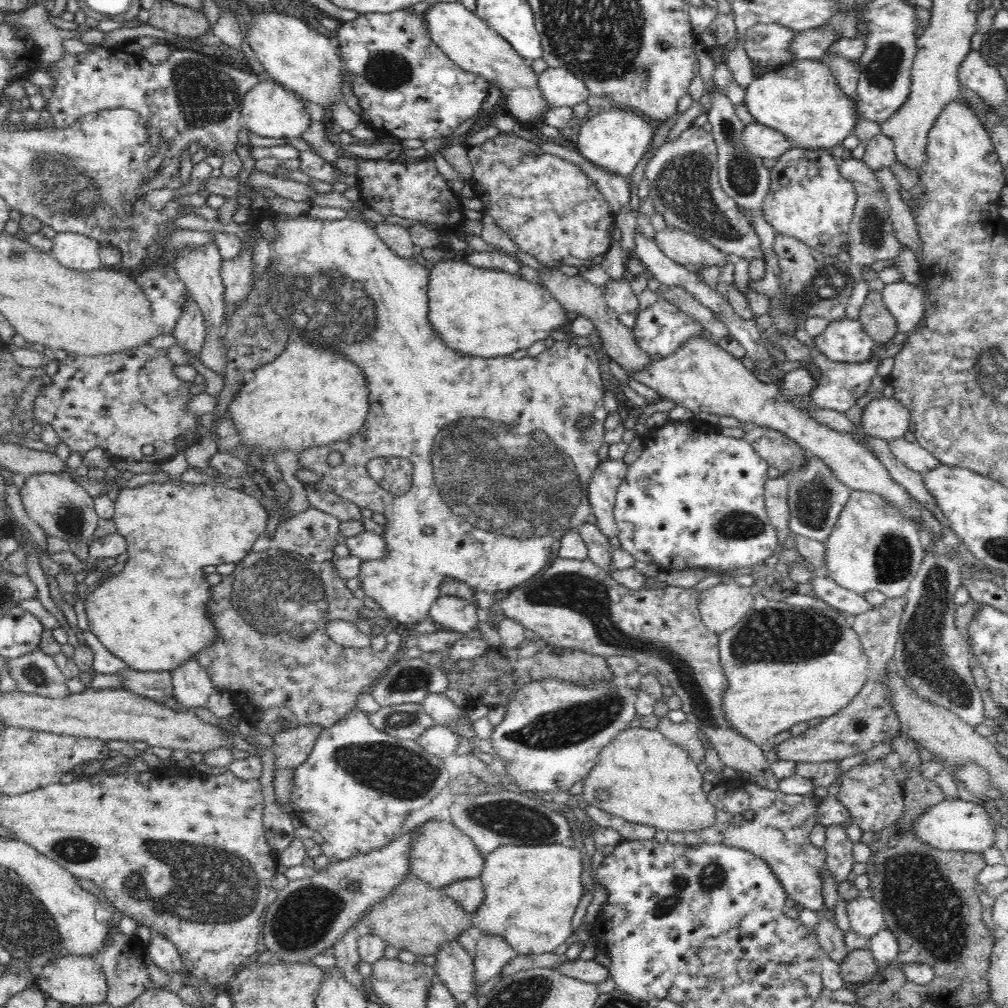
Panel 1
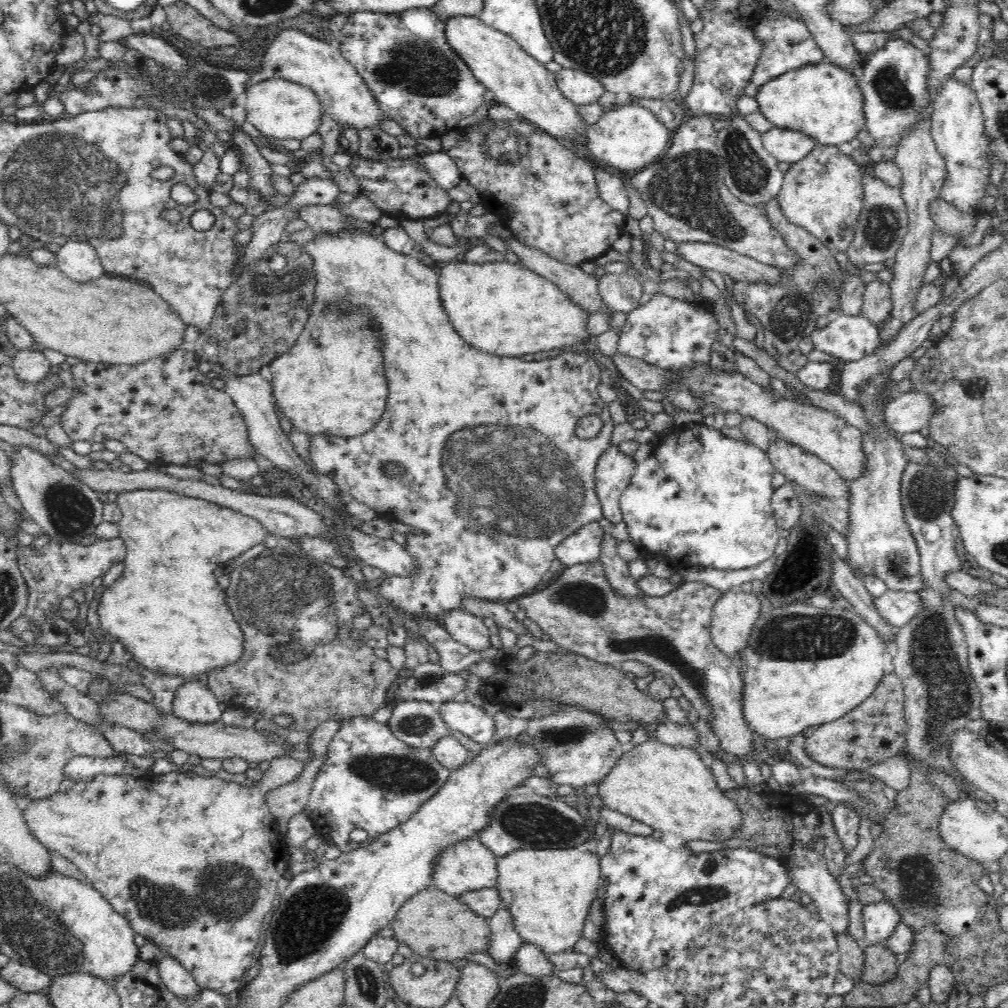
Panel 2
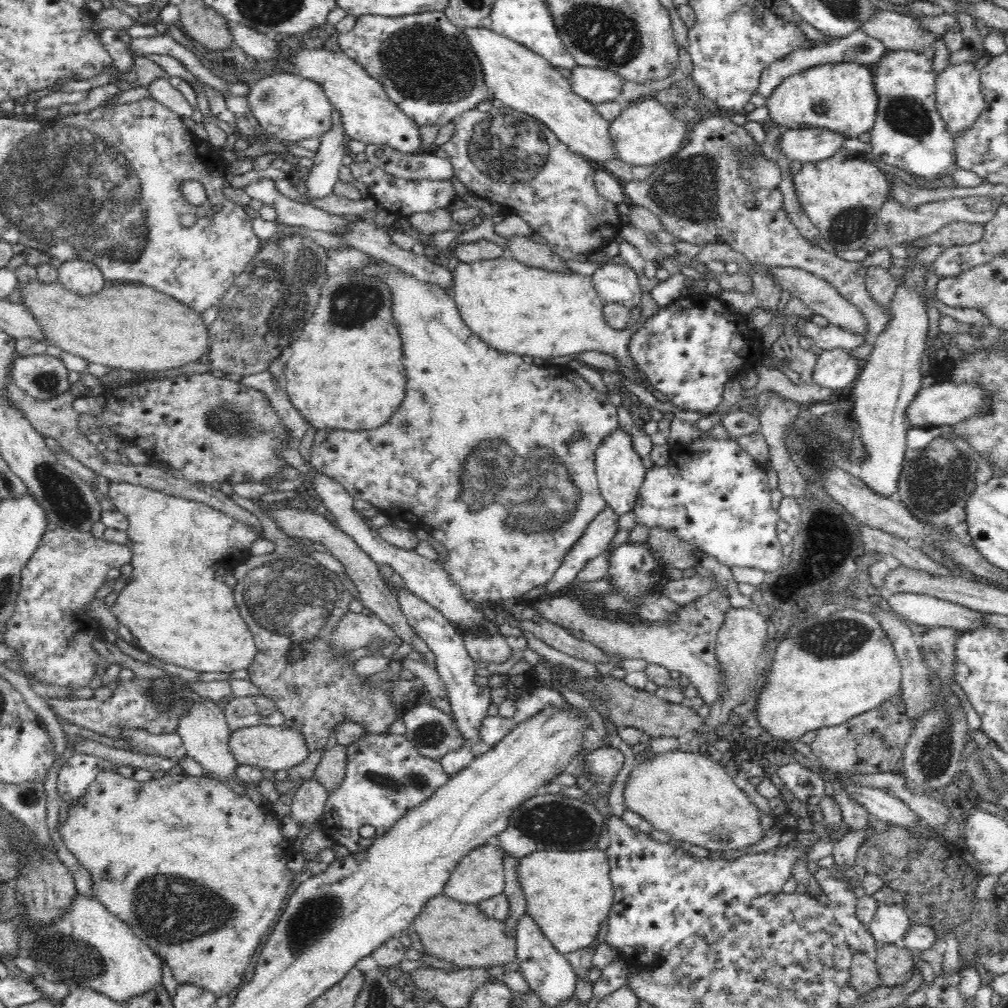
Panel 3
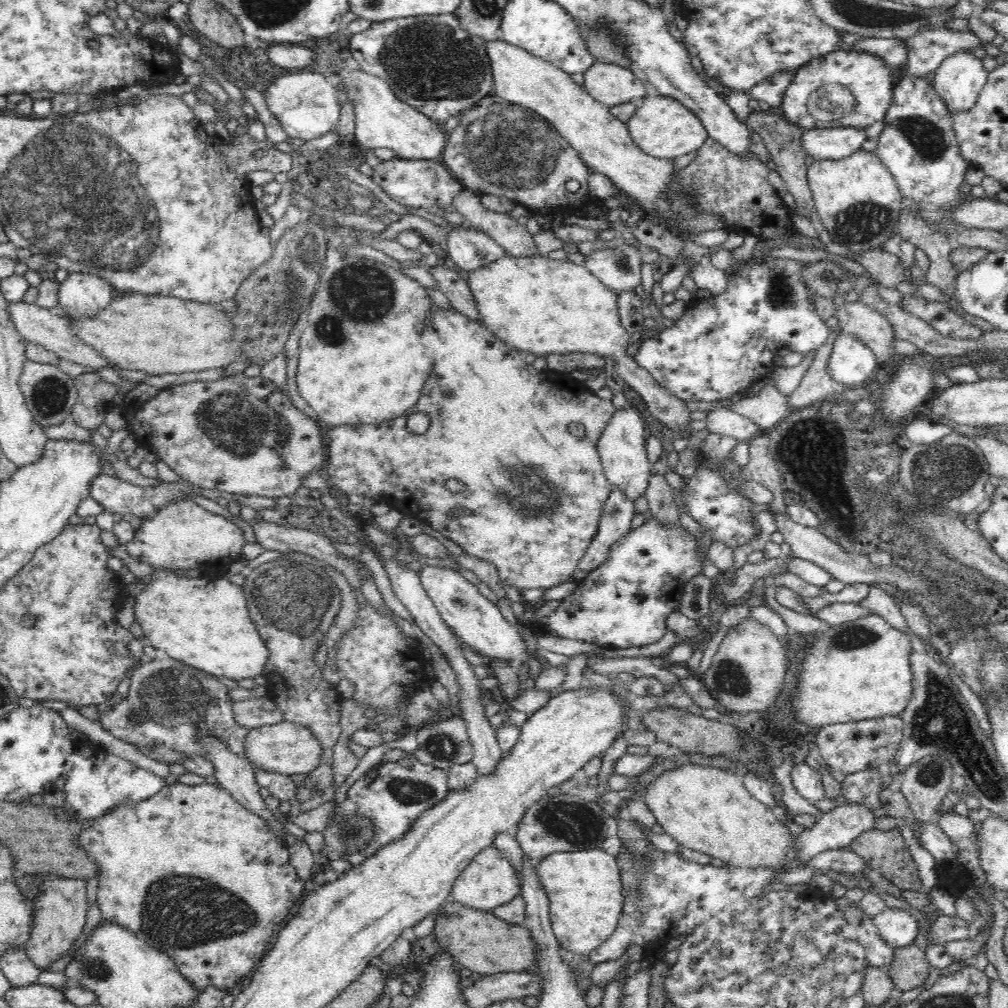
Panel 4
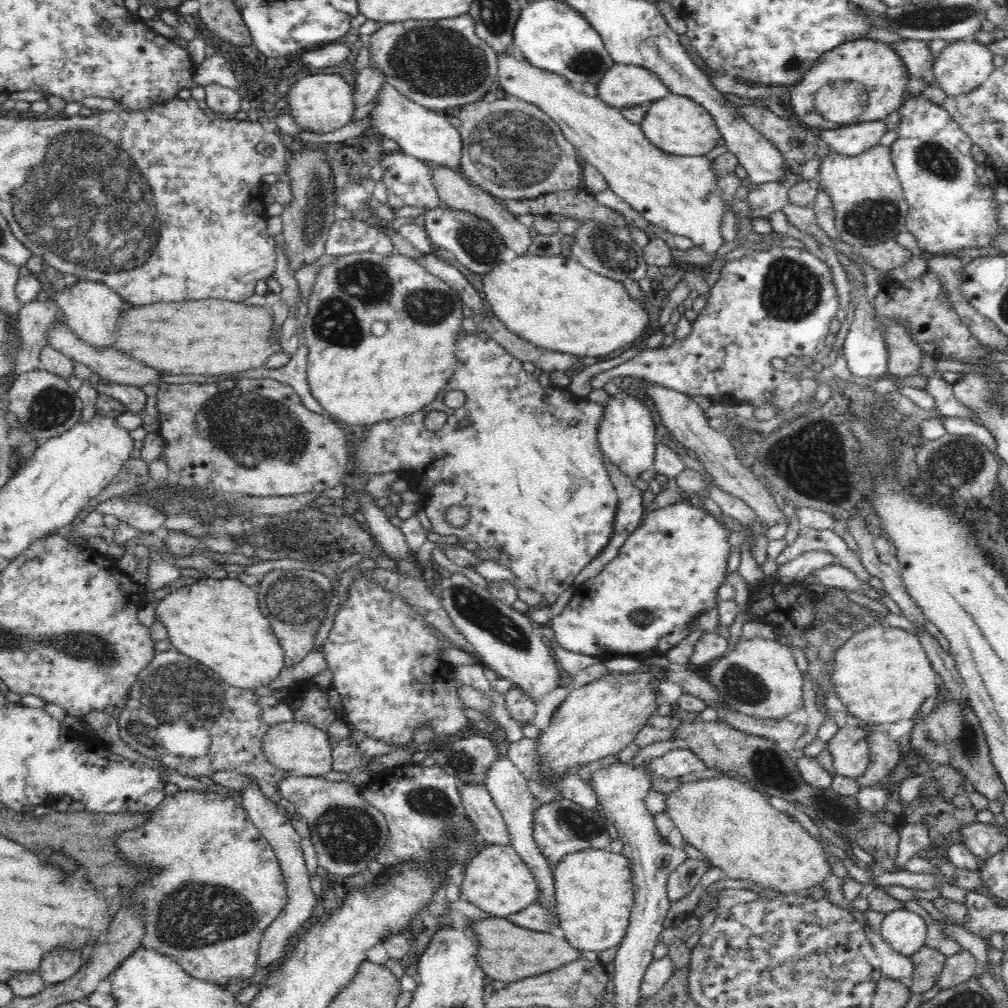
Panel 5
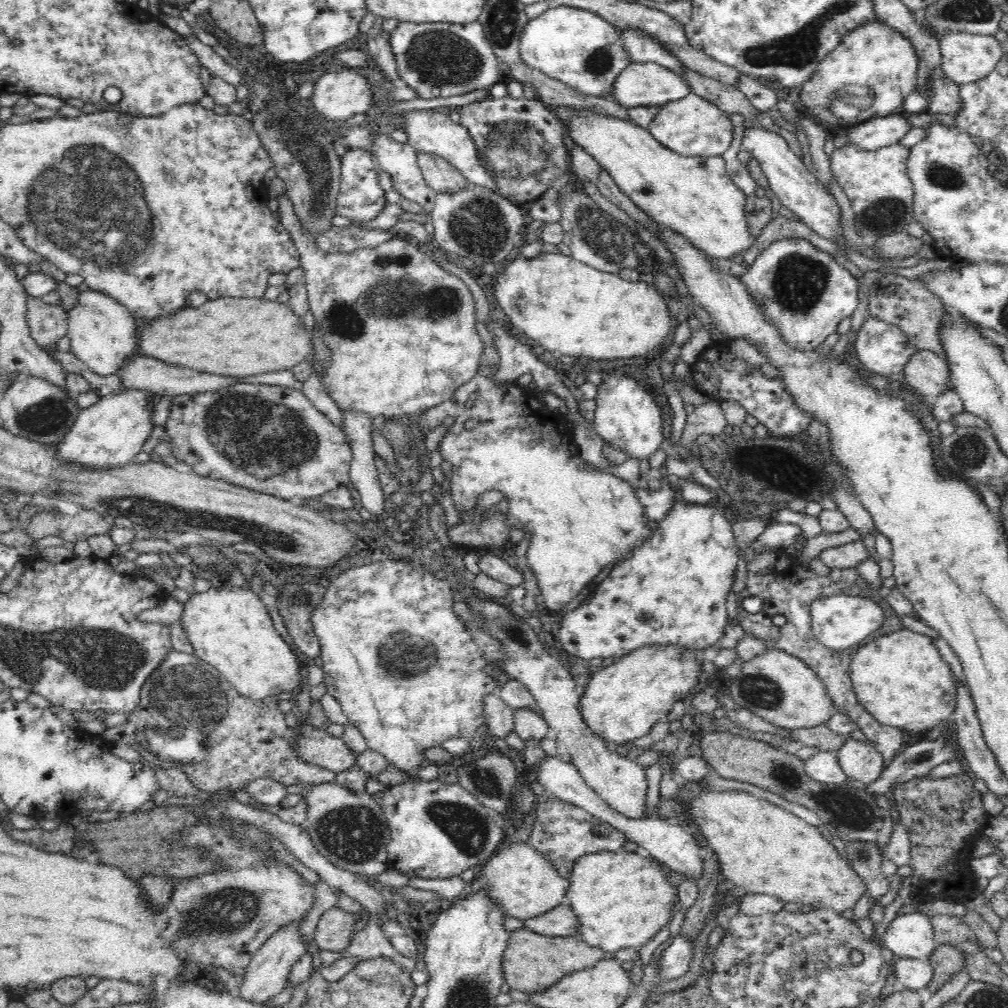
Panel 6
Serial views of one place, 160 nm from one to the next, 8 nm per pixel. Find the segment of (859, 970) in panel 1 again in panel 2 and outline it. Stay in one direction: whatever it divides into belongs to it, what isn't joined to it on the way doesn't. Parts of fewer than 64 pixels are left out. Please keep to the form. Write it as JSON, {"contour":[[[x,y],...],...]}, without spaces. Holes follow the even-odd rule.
{"contour":[[[870,945],[863,952],[865,959],[860,980],[876,985],[895,977],[898,970],[896,954],[889,948]]]}

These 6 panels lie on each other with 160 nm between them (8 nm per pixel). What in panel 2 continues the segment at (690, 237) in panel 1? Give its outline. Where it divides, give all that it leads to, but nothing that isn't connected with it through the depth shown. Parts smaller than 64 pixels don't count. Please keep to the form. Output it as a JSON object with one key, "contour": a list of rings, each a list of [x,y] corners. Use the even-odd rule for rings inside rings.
{"contour":[[[679,242],[677,255],[703,269],[728,274],[734,282],[766,282],[776,284],[786,269],[770,266],[736,251],[707,242]]]}

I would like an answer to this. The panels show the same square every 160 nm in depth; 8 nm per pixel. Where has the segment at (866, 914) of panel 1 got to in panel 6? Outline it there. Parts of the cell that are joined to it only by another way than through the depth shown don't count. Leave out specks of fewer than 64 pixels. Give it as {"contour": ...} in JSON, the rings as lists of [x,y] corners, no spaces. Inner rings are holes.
{"contour":[[[915,912],[899,914],[884,934],[886,948],[900,957],[928,958],[938,946],[930,917]]]}

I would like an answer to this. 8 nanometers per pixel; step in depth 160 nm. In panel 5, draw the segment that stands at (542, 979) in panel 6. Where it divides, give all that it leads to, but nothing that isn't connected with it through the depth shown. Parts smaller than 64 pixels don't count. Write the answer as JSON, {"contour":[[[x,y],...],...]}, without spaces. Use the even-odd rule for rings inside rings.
{"contour":[[[490,917],[471,924],[479,942],[475,954],[478,966],[491,979],[504,983],[554,970],[567,962],[580,959],[582,953],[582,950],[570,946],[566,938],[556,938],[550,933],[538,933],[518,927],[504,917]]]}

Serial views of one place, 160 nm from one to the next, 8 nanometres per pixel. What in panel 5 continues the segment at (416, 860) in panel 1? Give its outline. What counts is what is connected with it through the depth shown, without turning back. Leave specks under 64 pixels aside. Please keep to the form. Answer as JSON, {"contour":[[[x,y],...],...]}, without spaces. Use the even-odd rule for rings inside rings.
{"contour":[[[484,845],[460,871],[461,894],[491,917],[505,918],[508,914],[516,914],[520,909],[537,902],[539,886],[536,879],[511,845]]]}

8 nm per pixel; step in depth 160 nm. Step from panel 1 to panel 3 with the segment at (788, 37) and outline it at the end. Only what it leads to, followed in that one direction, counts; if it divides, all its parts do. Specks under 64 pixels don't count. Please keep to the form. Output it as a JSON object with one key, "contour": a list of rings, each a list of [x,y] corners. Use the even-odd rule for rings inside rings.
{"contour":[[[854,31],[852,34],[840,39],[832,39],[827,42],[811,40],[809,45],[796,47],[792,52],[781,59],[776,59],[771,65],[761,72],[757,92],[768,100],[772,91],[785,79],[793,74],[798,74],[812,66],[828,64],[830,62],[855,62],[856,64],[875,65],[884,54],[887,48],[876,38],[872,38],[865,31]]]}

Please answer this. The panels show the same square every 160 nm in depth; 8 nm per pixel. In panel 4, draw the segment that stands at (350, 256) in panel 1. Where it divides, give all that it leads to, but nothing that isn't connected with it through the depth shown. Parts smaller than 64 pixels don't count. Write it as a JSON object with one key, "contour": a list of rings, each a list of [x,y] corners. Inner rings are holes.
{"contour":[[[436,308],[436,312],[432,312],[432,318],[426,321],[426,330],[420,336],[420,342],[428,346],[432,354],[436,354],[436,364],[432,366],[432,374],[426,380],[420,400],[416,402],[412,410],[412,412],[424,412],[430,416],[430,425],[426,433],[416,436],[408,432],[405,415],[378,424],[356,423],[355,425],[325,427],[324,442],[326,442],[328,458],[323,475],[327,482],[347,495],[360,494],[365,498],[376,498],[378,501],[388,503],[392,509],[402,512],[403,516],[418,517],[420,522],[429,524],[434,533],[440,533],[448,540],[455,542],[470,556],[491,561],[497,568],[500,585],[516,587],[516,589],[544,588],[546,591],[564,582],[578,580],[578,563],[597,533],[604,505],[613,490],[613,486],[605,477],[597,450],[598,440],[616,412],[612,401],[598,397],[584,382],[573,380],[569,373],[565,372],[561,375],[549,369],[538,372],[532,365],[526,364],[522,353],[510,348],[508,344],[502,344],[489,329],[457,311]],[[572,422],[580,422],[584,426],[585,438],[579,440],[570,434],[568,426]],[[450,478],[464,482],[466,491],[453,494],[446,487],[446,482]],[[454,510],[463,510],[463,515],[450,517],[450,512]]]}

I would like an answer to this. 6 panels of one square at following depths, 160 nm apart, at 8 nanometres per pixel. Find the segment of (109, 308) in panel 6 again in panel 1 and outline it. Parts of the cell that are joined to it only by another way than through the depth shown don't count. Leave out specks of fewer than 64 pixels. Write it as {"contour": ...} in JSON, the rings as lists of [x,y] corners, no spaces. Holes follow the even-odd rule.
{"contour":[[[70,231],[57,232],[51,252],[62,266],[80,271],[91,271],[102,266],[100,244],[88,235]]]}

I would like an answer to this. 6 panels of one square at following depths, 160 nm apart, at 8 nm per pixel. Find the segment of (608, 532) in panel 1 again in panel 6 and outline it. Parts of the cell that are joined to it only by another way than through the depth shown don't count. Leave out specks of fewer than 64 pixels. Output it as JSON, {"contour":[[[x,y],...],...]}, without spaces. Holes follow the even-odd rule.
{"contour":[[[605,375],[605,382],[597,388],[593,424],[599,438],[610,447],[624,451],[628,459],[636,458],[645,466],[663,441],[662,409],[656,396],[646,392],[634,378]]]}

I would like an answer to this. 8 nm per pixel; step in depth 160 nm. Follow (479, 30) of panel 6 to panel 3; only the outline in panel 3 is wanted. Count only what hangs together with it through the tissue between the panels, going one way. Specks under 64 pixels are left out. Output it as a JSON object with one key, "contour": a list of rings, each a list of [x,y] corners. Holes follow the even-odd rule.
{"contour":[[[445,11],[398,17],[363,14],[357,17],[353,29],[339,33],[339,38],[341,51],[378,80],[388,99],[418,126],[444,126],[488,100],[480,61]]]}

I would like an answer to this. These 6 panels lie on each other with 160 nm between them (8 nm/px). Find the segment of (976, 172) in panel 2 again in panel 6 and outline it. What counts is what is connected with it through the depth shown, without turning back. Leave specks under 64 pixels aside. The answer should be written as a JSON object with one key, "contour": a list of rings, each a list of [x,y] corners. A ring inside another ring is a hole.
{"contour":[[[942,32],[939,36],[941,50],[941,70],[943,76],[953,80],[957,85],[976,82],[986,78],[994,68],[1004,52],[993,35],[970,34],[969,32]]]}

